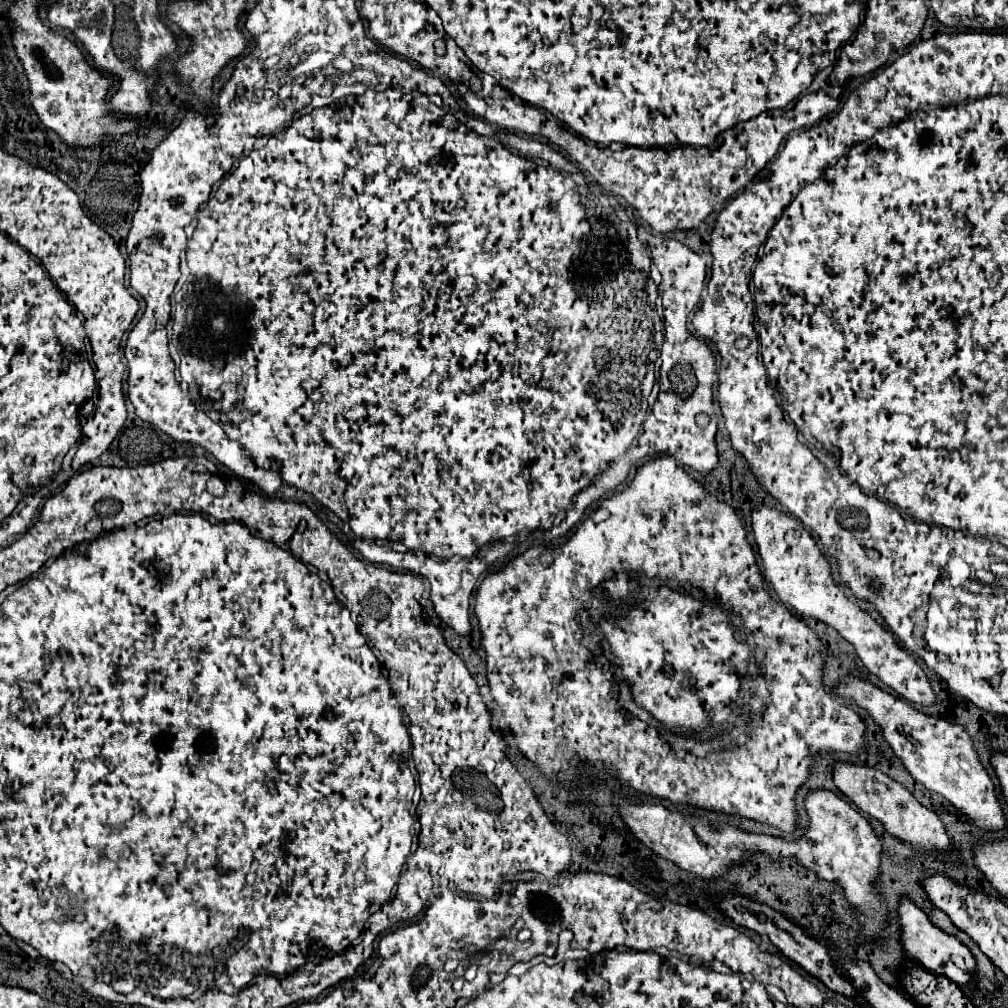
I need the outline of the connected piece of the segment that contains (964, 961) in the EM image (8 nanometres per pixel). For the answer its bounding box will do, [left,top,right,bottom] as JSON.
[898,898,976,986]

